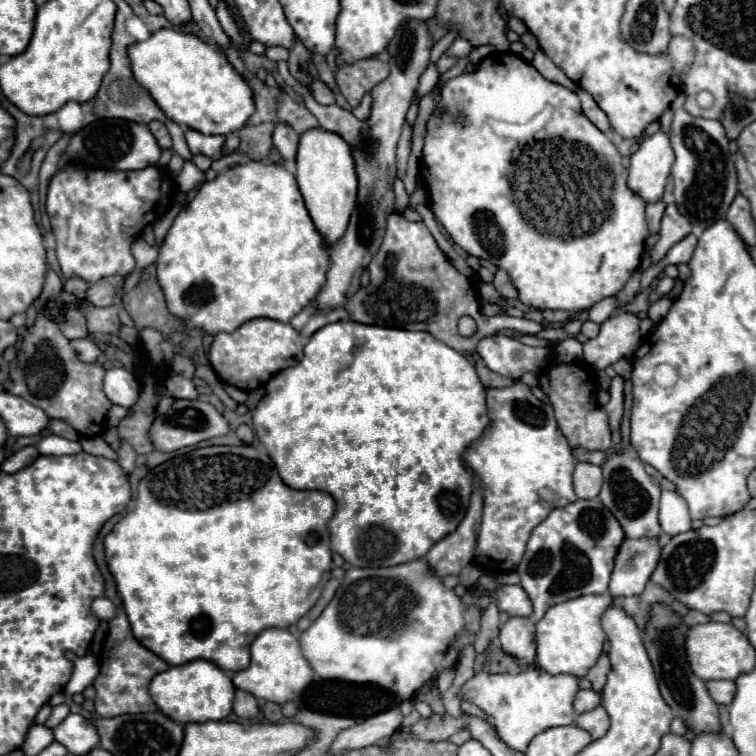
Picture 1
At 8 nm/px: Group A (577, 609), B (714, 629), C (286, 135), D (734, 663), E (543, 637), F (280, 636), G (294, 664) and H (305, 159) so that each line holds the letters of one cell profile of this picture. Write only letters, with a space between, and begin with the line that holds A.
A E
B D
C
F G
H

